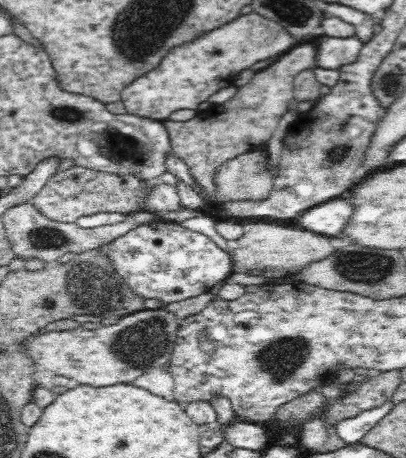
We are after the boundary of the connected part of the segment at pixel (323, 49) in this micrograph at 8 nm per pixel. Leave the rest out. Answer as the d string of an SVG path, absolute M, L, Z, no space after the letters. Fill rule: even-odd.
M321 37L321 43L315 47L316 67L323 69L337 69L341 63L353 63L357 59L359 51L363 47L358 37L347 39L333 39L333 37ZM329 39L329 43L327 43Z

